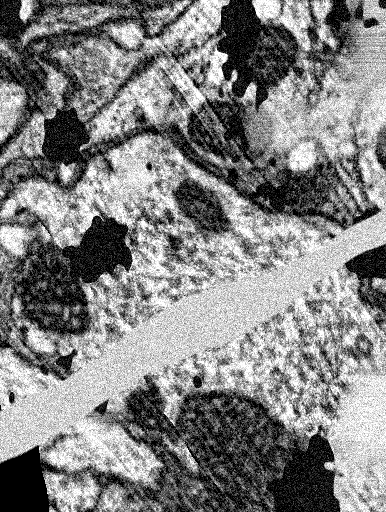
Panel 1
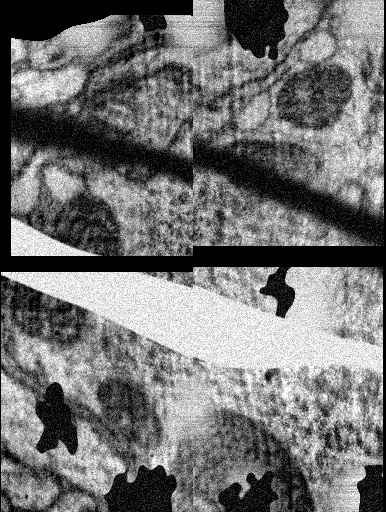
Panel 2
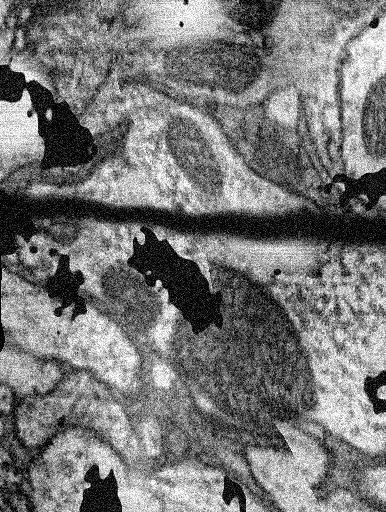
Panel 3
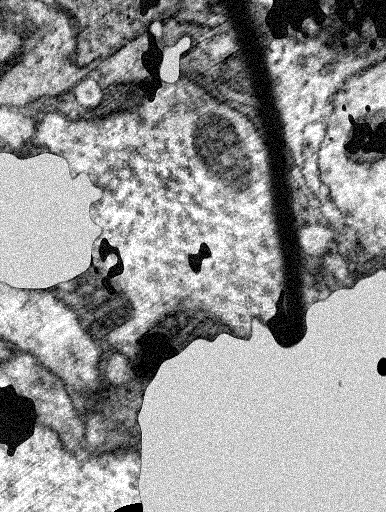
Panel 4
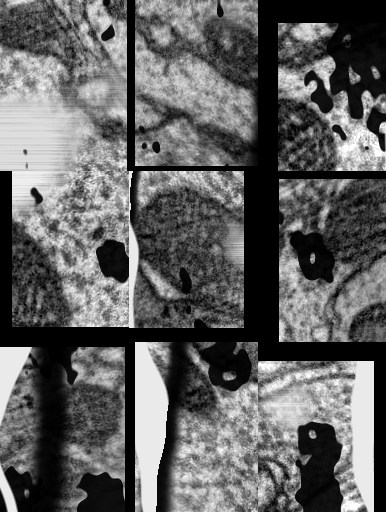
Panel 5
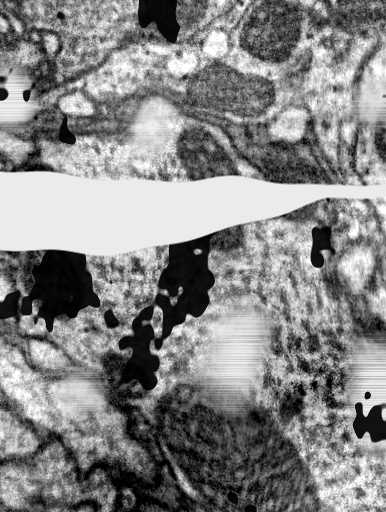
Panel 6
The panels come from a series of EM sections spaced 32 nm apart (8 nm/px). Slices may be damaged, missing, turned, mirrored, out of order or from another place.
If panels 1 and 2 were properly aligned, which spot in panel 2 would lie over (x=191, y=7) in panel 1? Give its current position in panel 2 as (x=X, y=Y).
(x=232, y=44)

